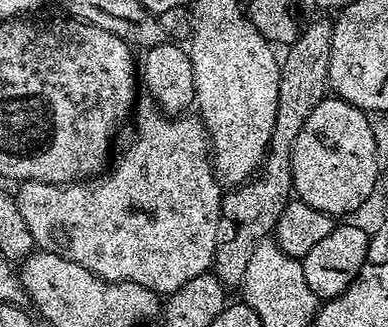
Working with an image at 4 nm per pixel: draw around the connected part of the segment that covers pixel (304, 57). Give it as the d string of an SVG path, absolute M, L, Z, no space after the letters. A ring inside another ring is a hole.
M327 17L315 18L319 19L300 30L298 37L286 48L287 56L282 56L279 64L277 121L273 125L273 137L263 164L247 182L232 186L223 196L213 274L228 289L242 288L249 260L253 258L253 249L257 249L257 245L274 232L275 223L292 198L291 150L297 141L297 133L305 129L309 113L313 113L319 102L329 95L329 49L335 24Z

